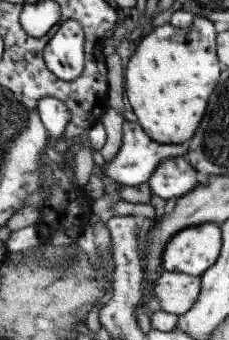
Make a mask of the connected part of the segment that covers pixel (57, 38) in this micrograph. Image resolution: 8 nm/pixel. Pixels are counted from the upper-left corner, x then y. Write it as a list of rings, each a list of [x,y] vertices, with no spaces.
[[[75,20],[60,23],[44,45],[46,70],[63,81],[73,81],[84,70],[84,32]]]

